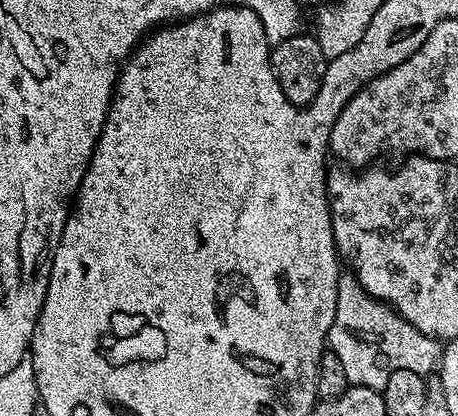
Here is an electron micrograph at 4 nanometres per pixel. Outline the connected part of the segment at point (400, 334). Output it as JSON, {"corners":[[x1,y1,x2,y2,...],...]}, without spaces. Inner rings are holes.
{"corners":[[341,274,334,325,330,325,327,346,342,361,349,384,382,389,398,369,410,369,425,377,437,370,441,344,431,335,414,329,387,303,372,298,360,288,355,274]]}

